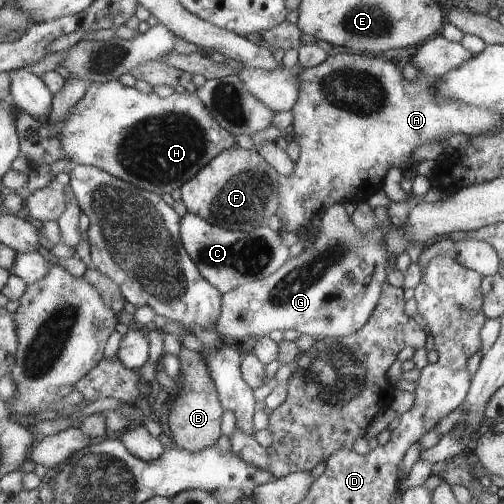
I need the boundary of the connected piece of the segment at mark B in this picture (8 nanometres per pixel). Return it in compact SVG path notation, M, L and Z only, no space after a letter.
M181 349L179 353L183 376L186 377L186 391L179 394L173 410L168 416L168 427L173 436L173 444L177 448L189 452L203 452L217 444L221 438L221 418L223 418L223 404L217 392L217 386L211 378L211 370L207 366L207 356L203 352Z

